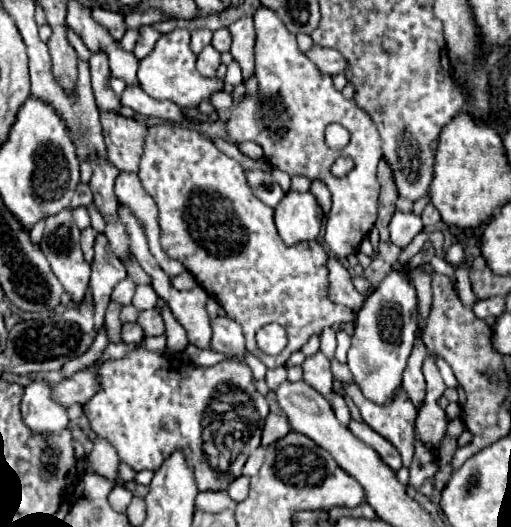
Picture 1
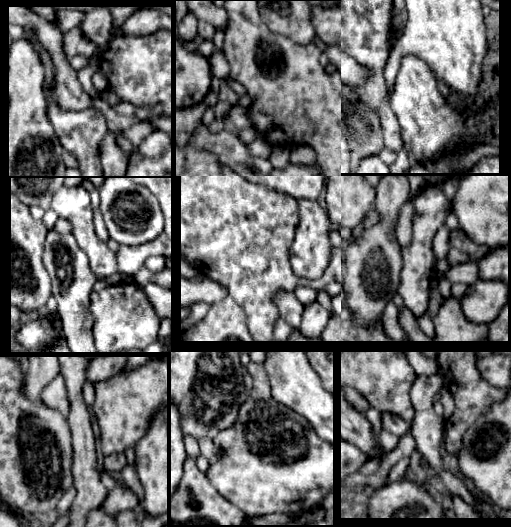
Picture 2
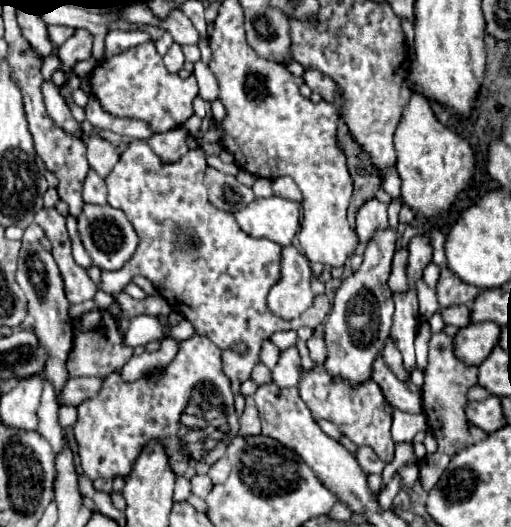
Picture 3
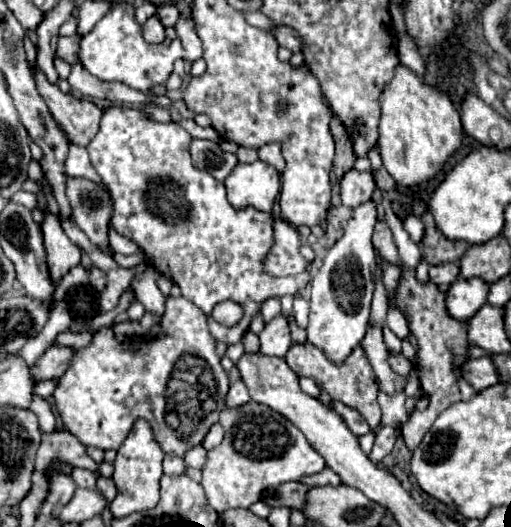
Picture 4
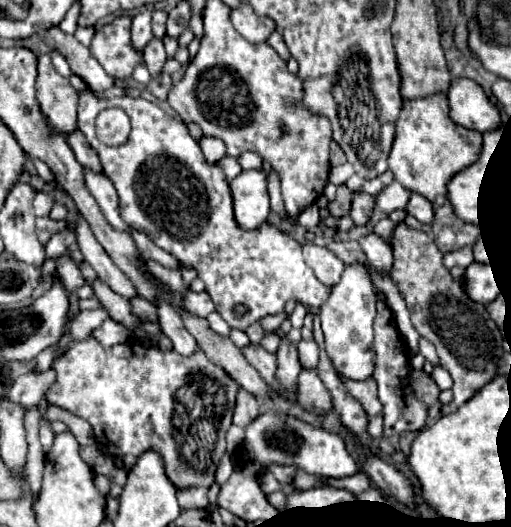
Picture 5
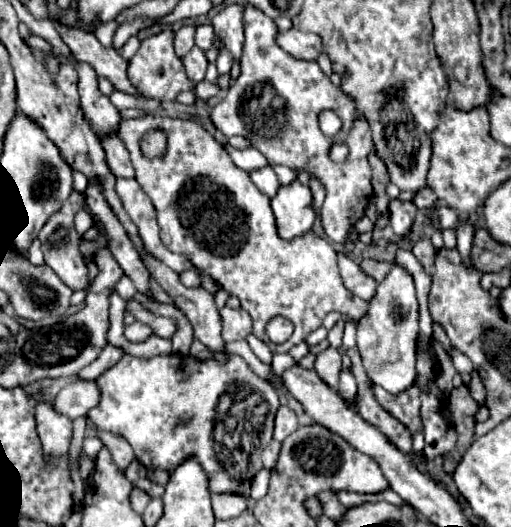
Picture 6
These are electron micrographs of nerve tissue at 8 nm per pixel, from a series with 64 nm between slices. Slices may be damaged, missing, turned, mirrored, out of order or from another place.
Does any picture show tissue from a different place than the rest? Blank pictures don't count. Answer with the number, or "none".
none

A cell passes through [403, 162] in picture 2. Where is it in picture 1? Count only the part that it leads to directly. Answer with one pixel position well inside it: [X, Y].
[438, 265]

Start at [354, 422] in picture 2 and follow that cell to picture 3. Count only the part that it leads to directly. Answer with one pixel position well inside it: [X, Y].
[286, 419]

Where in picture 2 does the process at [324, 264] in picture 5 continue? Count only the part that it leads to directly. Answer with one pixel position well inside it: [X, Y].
[311, 253]

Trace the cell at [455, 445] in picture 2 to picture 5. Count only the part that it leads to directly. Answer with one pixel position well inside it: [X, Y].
[468, 345]

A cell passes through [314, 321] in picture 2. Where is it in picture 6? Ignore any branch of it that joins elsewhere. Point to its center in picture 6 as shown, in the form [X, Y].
[329, 366]

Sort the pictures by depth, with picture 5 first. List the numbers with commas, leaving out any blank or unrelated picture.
5, 6, 1, 4, 3, 2

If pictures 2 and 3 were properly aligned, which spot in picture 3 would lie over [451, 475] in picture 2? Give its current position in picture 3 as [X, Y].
[430, 516]

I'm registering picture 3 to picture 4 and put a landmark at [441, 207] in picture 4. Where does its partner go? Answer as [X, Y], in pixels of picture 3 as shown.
[458, 249]

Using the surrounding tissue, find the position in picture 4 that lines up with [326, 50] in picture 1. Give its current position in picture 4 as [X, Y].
[270, 22]

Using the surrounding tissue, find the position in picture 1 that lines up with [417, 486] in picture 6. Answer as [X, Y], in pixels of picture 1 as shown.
[399, 507]

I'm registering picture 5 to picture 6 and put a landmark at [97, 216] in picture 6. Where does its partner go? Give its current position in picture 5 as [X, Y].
[57, 198]

